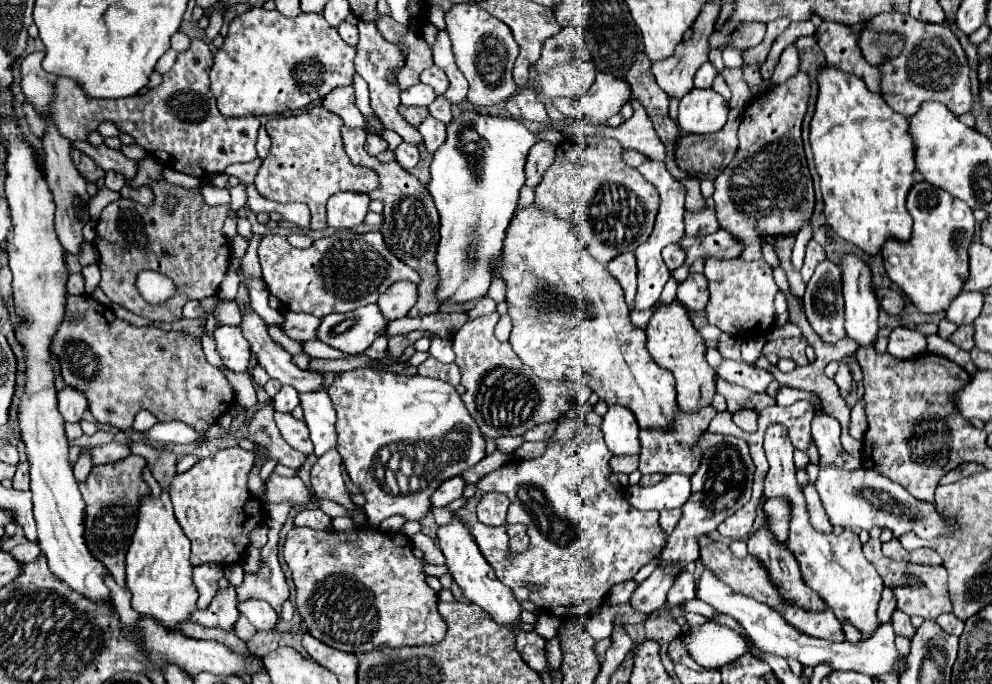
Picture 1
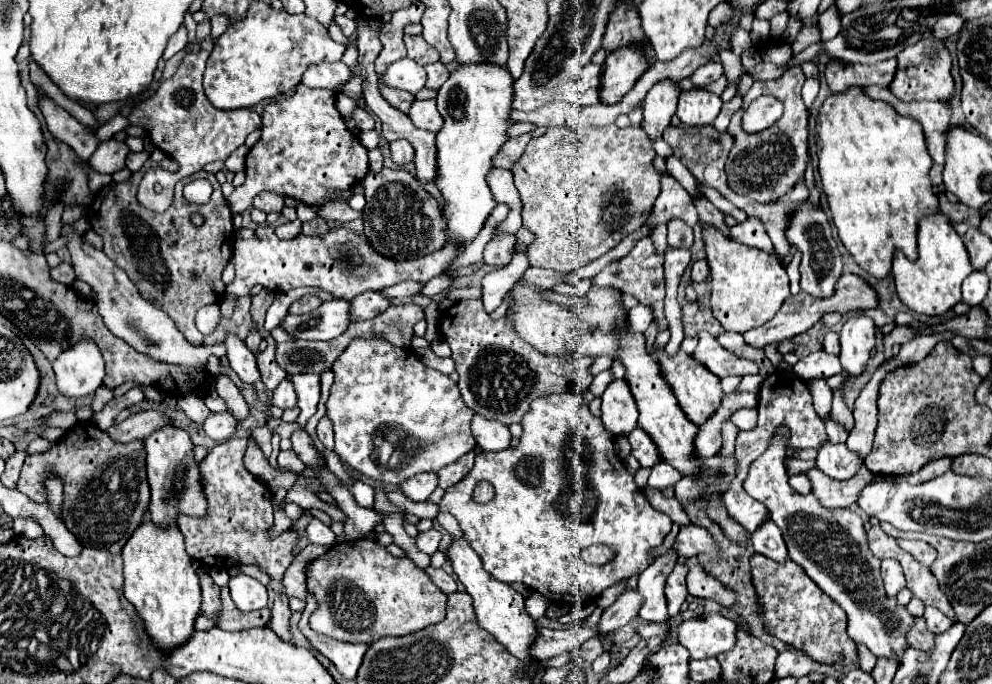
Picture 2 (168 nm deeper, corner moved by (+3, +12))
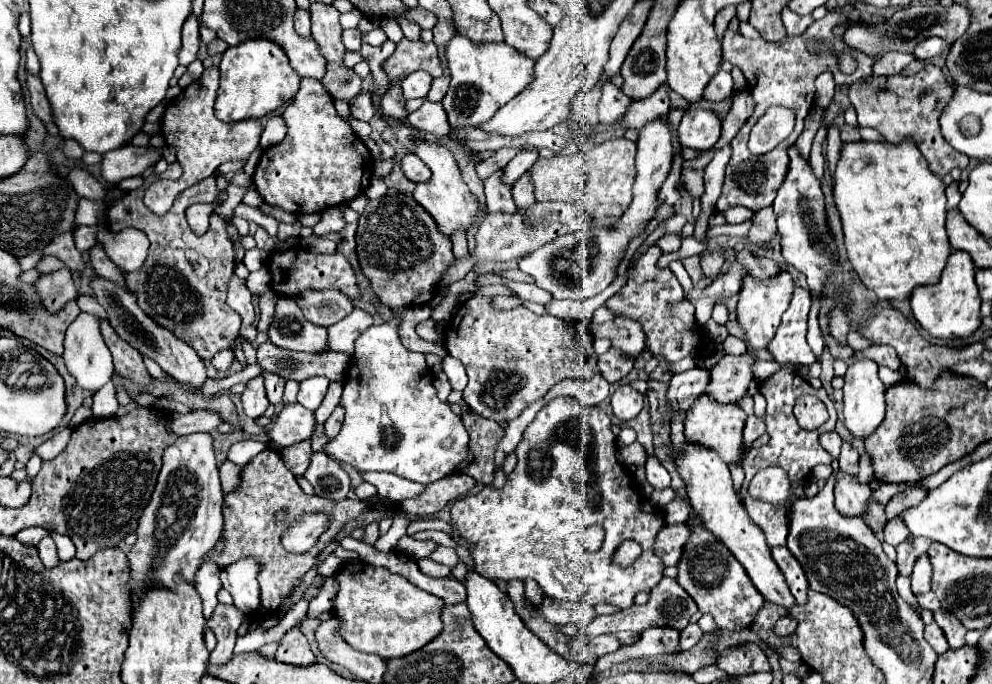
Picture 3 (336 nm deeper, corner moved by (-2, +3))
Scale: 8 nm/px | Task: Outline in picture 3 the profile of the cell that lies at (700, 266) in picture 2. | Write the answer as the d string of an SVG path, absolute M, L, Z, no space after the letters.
M714 250L714 252L710 252L710 254L706 254L706 256L702 256L702 260L700 260L700 264L702 264L702 270L704 270L704 274L706 276L718 276L720 274L720 268L722 268L722 264L724 264L724 254L720 252L720 250Z

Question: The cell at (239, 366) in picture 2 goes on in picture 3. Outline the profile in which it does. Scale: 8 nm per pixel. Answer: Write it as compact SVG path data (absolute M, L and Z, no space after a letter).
M256 376L248 382L248 388L242 394L242 406L244 406L246 416L250 416L250 418L260 418L268 410L270 402L264 392L264 378L262 376Z

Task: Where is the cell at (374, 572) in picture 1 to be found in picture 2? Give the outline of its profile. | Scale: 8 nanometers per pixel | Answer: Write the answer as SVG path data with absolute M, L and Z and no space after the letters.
M361 539L361 541L347 541L347 543L339 543L335 545L333 549L329 549L325 555L313 559L307 563L305 567L305 575L307 575L307 589L309 593L317 599L317 609L315 613L311 615L311 629L317 631L317 633L323 633L323 635L329 635L329 637L335 637L335 639L341 639L341 641L347 641L347 643L373 643L381 637L387 637L387 635L395 635L395 637L401 637L401 635L409 635L409 633L415 633L427 625L435 625L435 623L441 623L445 619L445 609L447 609L447 597L437 591L437 587L431 583L431 579L425 575L423 569L419 569L411 559L397 559L393 557L383 545L379 545L377 541L373 539Z

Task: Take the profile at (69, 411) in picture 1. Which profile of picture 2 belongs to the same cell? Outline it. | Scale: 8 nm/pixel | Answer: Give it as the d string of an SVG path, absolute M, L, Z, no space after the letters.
M83 341L63 351L53 361L57 391L67 399L79 399L95 393L105 377L103 357L93 341Z

